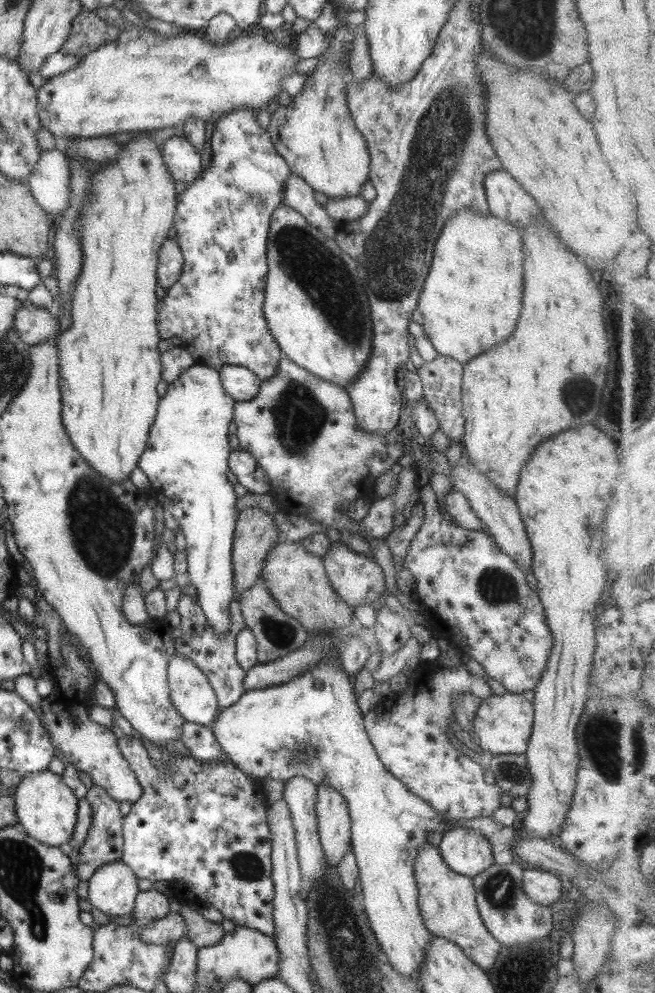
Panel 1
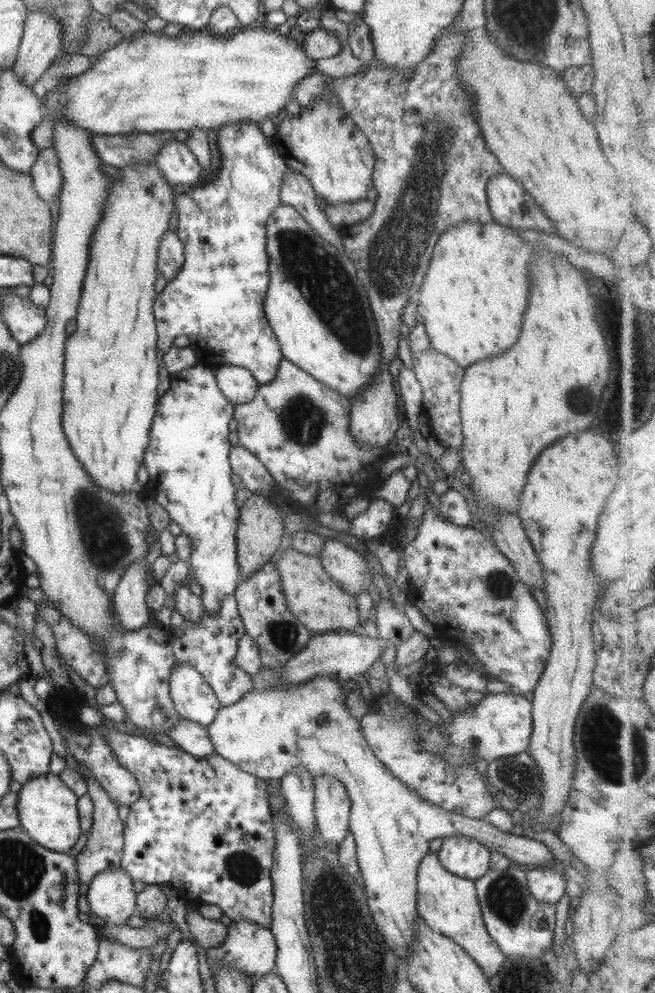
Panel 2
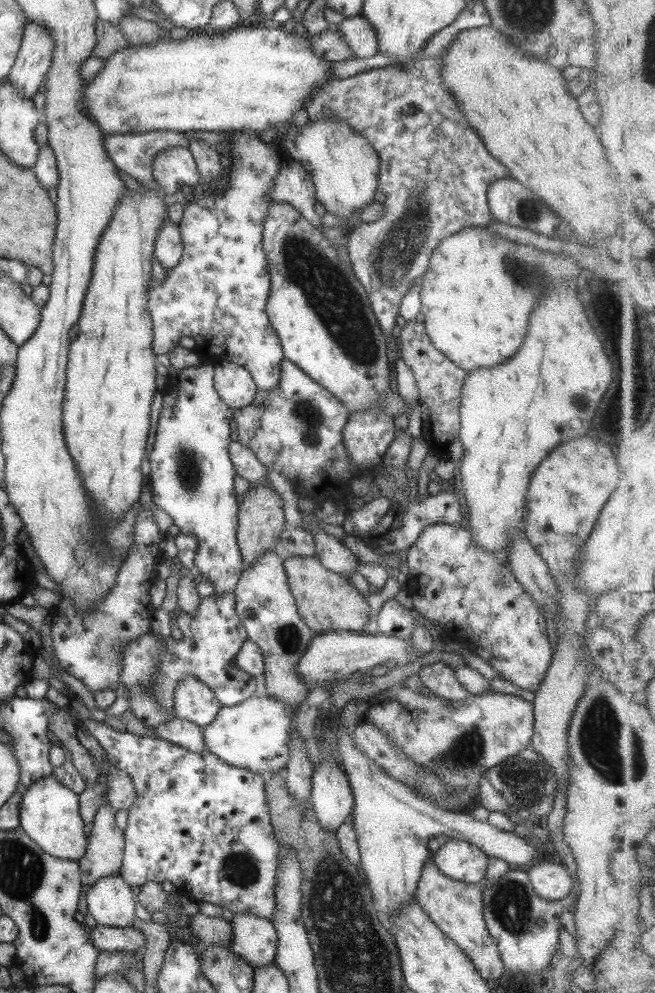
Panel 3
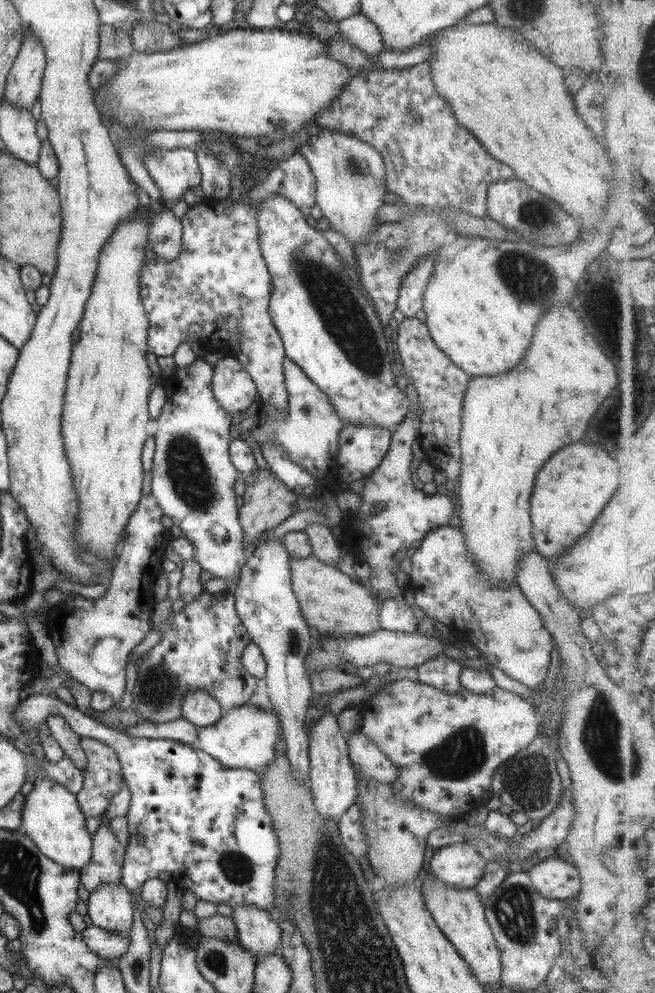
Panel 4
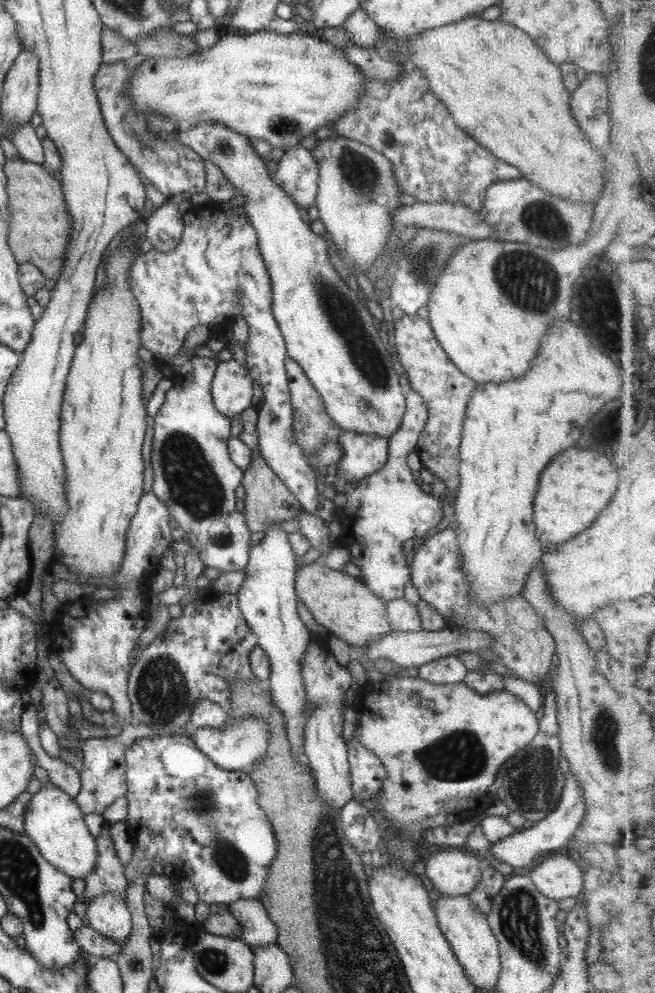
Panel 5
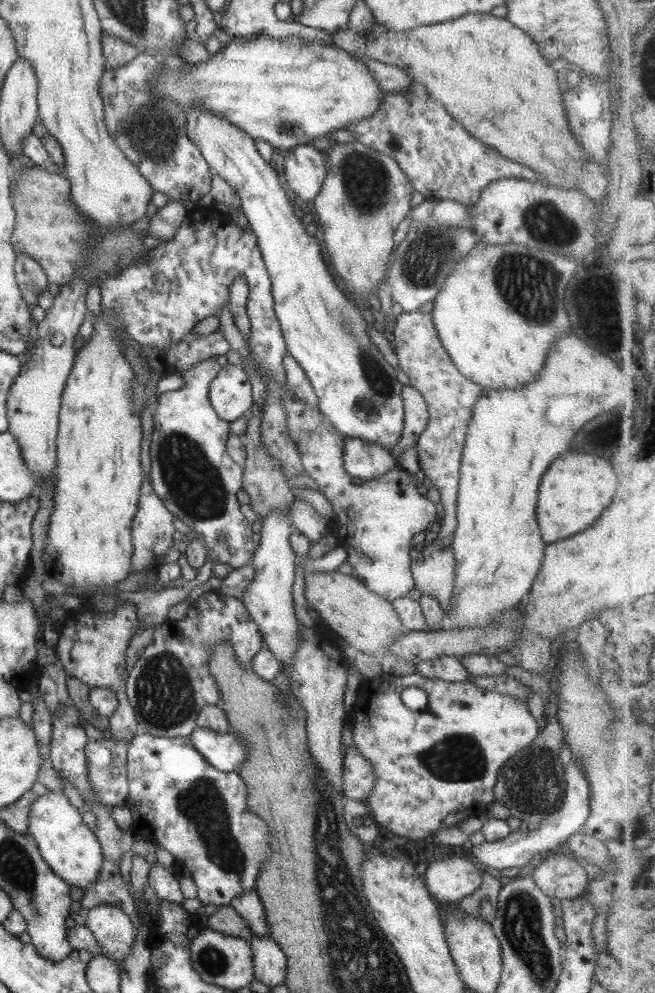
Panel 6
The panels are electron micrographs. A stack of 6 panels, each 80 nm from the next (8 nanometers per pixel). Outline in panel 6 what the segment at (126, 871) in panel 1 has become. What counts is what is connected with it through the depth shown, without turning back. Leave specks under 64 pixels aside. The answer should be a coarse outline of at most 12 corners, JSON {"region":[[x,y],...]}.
{"region":[[118,906],[84,912],[104,957],[120,964],[134,926]]}

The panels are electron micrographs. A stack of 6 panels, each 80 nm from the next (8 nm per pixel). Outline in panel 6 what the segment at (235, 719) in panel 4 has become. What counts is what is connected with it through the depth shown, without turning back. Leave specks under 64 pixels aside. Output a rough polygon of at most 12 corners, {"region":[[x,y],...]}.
{"region":[[195,726],[193,748],[221,772],[237,772],[246,759],[244,741]]}

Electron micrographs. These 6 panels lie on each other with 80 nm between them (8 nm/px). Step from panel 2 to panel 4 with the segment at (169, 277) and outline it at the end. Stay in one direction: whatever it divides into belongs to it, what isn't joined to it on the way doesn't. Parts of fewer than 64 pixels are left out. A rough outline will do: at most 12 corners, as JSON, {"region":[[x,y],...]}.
{"region":[[168,211],[149,227],[156,257],[173,260],[181,248],[182,224]]}

